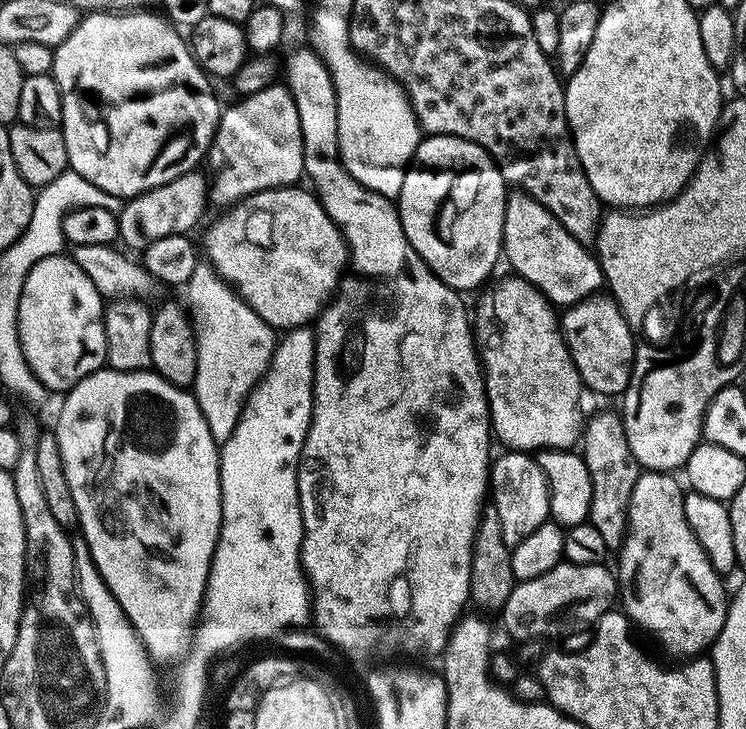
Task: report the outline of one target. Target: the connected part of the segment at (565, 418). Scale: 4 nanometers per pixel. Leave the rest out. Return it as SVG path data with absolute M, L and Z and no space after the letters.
M508 274L508 277L493 292L488 292L481 298L480 306L476 312L474 310L474 324L477 329L488 328L488 333L484 336L484 348L482 344L482 371L484 373L484 392L488 396L490 428L494 433L495 439L497 436L504 443L503 447L505 449L527 452L529 454L545 448L571 449L575 445L572 443L575 440L577 443L582 436L582 416L580 420L580 392L582 393L582 385L578 370L574 366L574 358L570 358L570 350L566 346L564 335L560 333L557 309L549 304L548 299L530 282L526 282L521 276Z

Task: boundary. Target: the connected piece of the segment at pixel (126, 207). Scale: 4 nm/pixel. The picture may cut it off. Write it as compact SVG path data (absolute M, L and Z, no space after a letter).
M200 170L182 174L162 186L154 186L154 190L146 190L142 194L131 197L121 207L118 213L119 243L125 249L143 250L158 238L170 238L191 233L191 228L203 218L204 207L209 207L209 204L210 180L209 177L204 177Z

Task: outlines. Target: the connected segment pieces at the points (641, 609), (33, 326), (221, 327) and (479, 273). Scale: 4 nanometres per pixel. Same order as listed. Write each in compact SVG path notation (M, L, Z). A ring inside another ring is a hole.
M641 471L638 482L634 482L634 494L630 494L628 507L628 532L624 545L618 550L618 600L629 621L637 629L653 632L670 651L680 658L696 658L707 653L718 638L728 613L729 593L724 593L721 573L710 566L706 550L694 538L690 522L686 522L684 505L685 489L680 488L677 477L671 472Z
M61 254L42 258L26 274L26 282L22 286L22 294L18 302L18 338L22 342L22 350L28 359L28 365L34 370L36 377L44 383L45 388L53 393L67 393L82 378L100 371L105 367L108 355L106 354L106 330L104 329L105 297L82 274L82 266L72 261L71 255Z
M197 261L187 285L189 316L195 330L198 369L192 393L216 443L229 440L243 403L264 377L276 346L275 329L218 275L209 261Z
M425 135L407 165L398 197L402 230L410 246L414 246L422 262L426 262L439 280L457 292L467 294L495 270L496 263L501 263L504 246L502 226L509 195L500 167L492 161L489 152L482 150L482 146L457 136Z

